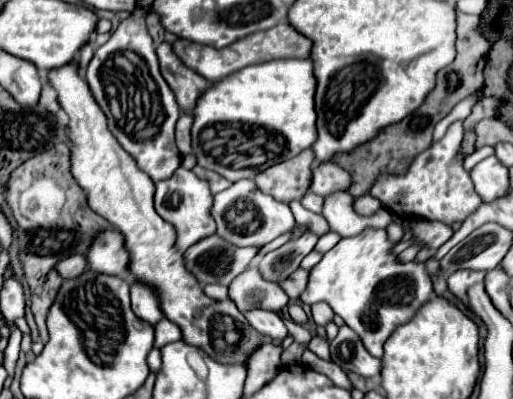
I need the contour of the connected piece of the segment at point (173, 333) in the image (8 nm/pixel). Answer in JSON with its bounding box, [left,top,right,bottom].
[154,319,182,349]

